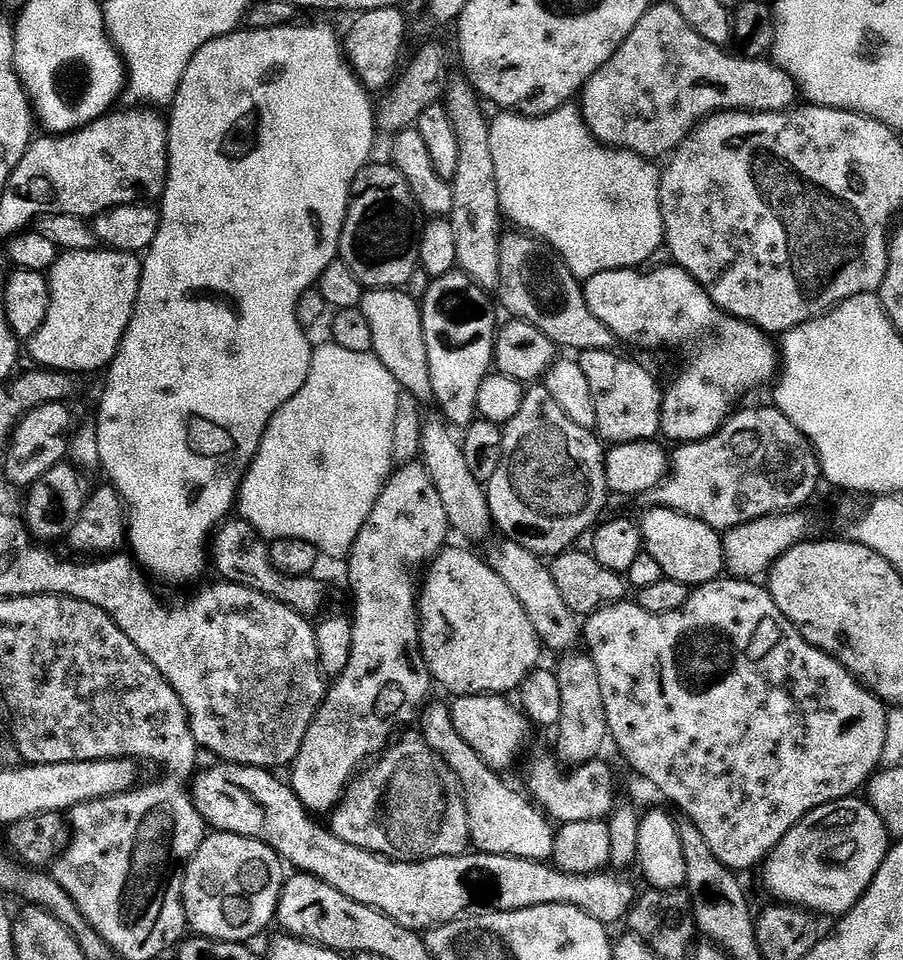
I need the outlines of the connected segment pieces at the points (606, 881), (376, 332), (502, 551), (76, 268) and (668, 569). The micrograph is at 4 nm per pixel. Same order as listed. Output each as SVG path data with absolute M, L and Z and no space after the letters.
M225 762L214 764L216 765L213 768L206 769L204 773L201 771L190 788L196 809L199 810L200 817L209 829L238 834L270 846L278 853L281 860L291 867L293 864L293 869L316 876L344 894L346 898L380 911L398 925L408 927L410 931L417 934L424 934L429 929L449 924L451 920L459 920L468 913L479 914L485 910L517 912L523 908L547 904L578 906L578 910L590 914L590 918L594 918L600 924L613 926L612 924L618 923L619 920L621 923L627 917L628 911L638 899L638 892L635 892L626 881L619 880L616 876L608 876L607 871L595 872L589 876L571 876L551 863L516 856L491 856L485 852L476 852L462 856L420 860L417 864L387 860L385 856L375 856L374 853L362 850L358 846L350 846L350 842L342 842L342 838L338 838L327 827L319 828L312 821L315 819L297 798L296 791L285 781L283 784L276 777L279 775L264 768L251 768L249 765Z
M369 289L360 298L360 313L370 328L373 355L390 370L401 389L416 391L418 384L427 383L428 355L422 334L419 303L403 289Z
M502 538L497 541L482 552L484 563L498 574L498 578L502 578L502 582L506 582L506 586L510 586L514 598L522 602L522 610L526 610L526 618L530 618L530 626L534 626L534 634L538 634L541 645L555 654L568 652L575 645L572 643L581 639L582 624L562 600L551 567L541 557L512 540Z
M111 250L65 251L47 273L48 313L46 322L30 341L32 352L36 355L36 364L42 368L51 368L57 372L96 372L107 369L116 356L124 337L124 331L132 317L136 305L136 295L140 285L141 261L127 252Z
M669 506L662 508L652 508L644 517L638 520L641 538L643 540L643 551L659 566L661 573L672 584L676 586L704 586L709 583L708 580L708 540L710 534L702 527L702 522L694 517L686 516Z

